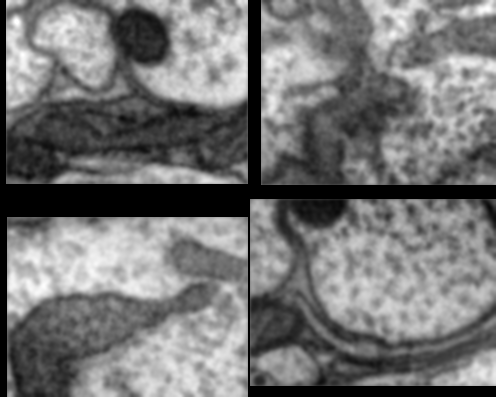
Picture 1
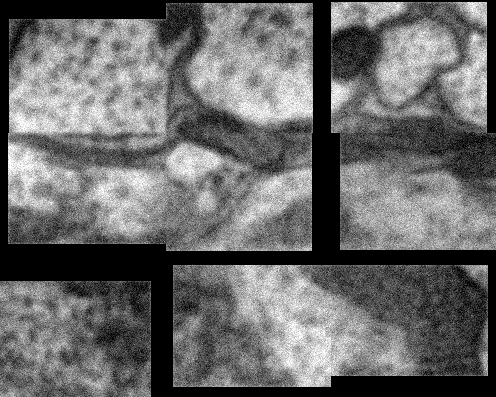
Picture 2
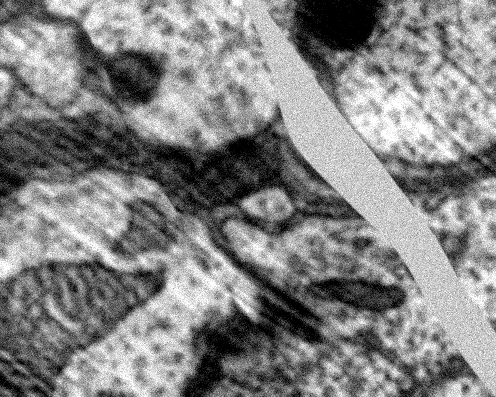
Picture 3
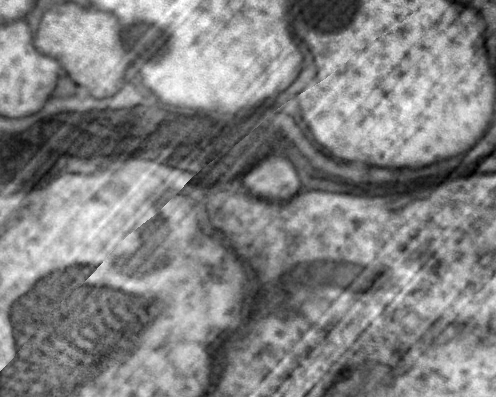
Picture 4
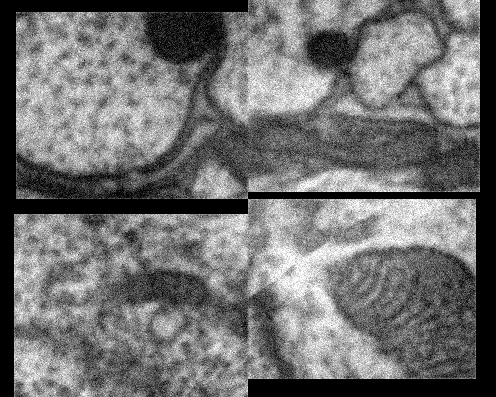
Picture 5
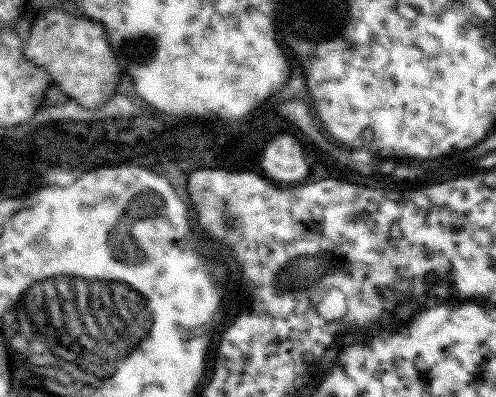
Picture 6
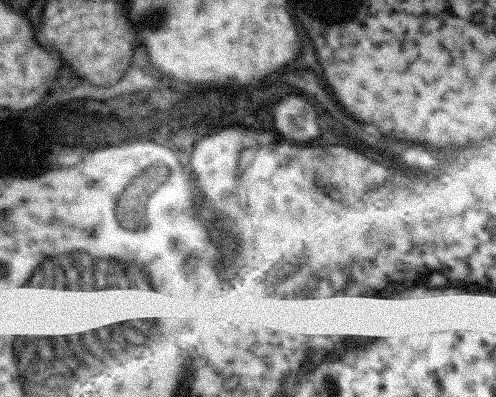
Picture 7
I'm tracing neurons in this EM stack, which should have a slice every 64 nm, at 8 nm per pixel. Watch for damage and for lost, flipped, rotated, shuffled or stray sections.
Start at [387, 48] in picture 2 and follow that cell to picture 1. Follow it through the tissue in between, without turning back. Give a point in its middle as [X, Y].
[80, 38]

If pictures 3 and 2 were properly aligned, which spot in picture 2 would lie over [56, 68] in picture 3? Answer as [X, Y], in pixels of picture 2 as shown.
[396, 70]

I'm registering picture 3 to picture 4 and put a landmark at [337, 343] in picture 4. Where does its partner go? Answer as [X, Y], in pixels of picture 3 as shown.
[348, 355]

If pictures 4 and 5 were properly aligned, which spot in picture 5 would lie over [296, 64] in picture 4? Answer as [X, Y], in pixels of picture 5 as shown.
[212, 92]

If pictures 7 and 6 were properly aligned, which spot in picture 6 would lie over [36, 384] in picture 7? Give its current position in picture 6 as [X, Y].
[26, 364]

